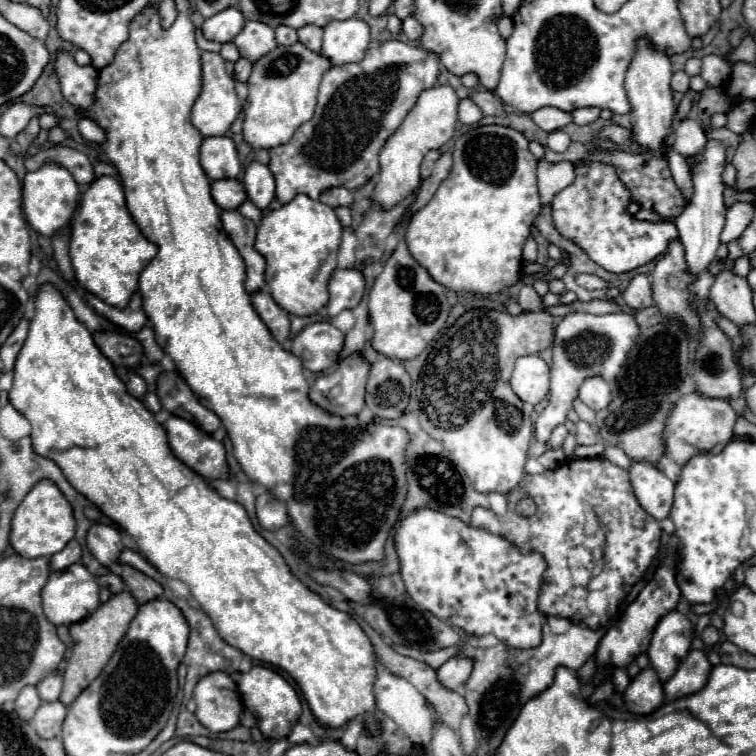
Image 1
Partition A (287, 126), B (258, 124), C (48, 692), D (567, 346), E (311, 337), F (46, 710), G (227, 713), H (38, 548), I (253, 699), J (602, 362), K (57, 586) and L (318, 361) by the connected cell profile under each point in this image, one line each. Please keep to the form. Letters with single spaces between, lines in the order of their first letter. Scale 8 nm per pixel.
A B
C
D J
E L
F
G
H
I
K

